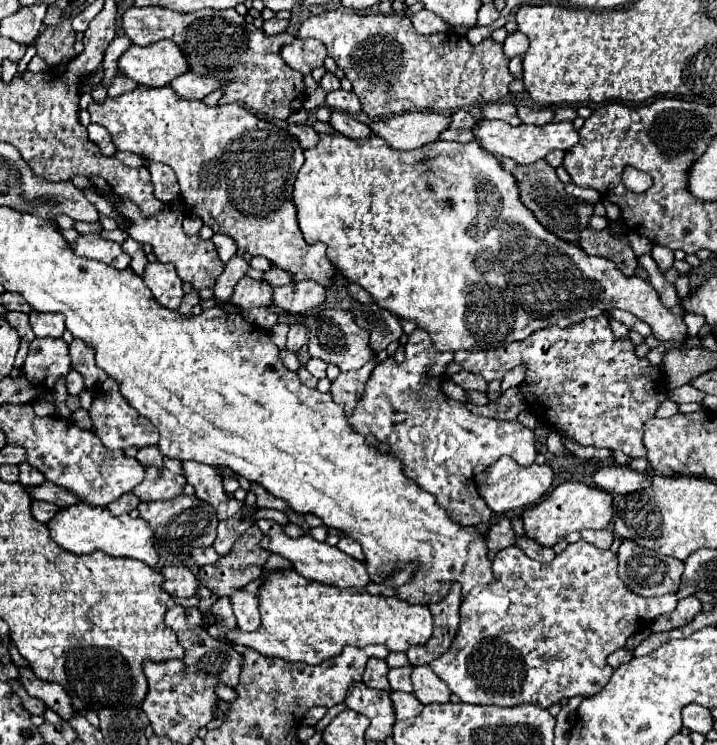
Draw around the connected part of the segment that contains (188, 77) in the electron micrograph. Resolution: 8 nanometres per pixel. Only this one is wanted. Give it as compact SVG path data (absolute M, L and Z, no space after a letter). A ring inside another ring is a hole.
M188 71L184 75L178 75L176 79L170 81L170 87L174 89L174 93L182 99L202 99L204 95L212 93L220 85L222 85L220 79L202 77L202 75L196 75L192 71Z

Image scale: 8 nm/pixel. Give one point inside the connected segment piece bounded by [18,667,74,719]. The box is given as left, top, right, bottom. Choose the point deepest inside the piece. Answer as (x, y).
(52, 694)

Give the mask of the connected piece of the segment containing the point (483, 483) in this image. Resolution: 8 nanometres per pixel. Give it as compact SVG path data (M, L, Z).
M500 457L494 465L486 467L482 473L476 475L476 487L494 513L508 513L512 509L532 507L540 503L540 499L548 493L552 479L554 479L554 473L548 465L532 463L528 467L522 467L512 457Z

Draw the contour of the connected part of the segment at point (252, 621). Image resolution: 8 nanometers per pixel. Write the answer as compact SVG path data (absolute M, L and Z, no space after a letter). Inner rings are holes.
M244 589L230 595L234 615L238 619L238 627L242 631L254 631L260 625L260 613L258 613L258 597L254 593L246 593Z

